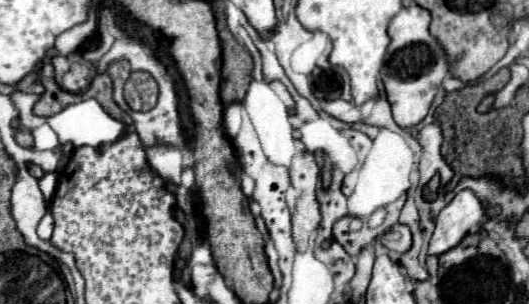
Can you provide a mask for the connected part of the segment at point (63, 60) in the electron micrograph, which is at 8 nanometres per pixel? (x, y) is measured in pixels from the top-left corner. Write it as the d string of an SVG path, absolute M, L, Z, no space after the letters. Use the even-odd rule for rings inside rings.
M55 56L55 58L51 59L51 63L54 66L57 82L61 82L63 74L69 70L69 58L67 56Z

